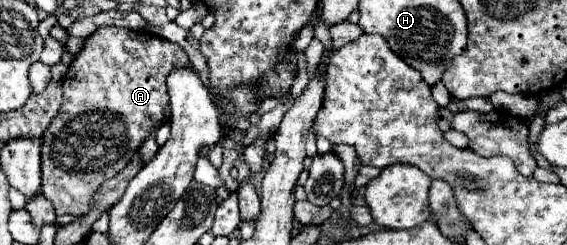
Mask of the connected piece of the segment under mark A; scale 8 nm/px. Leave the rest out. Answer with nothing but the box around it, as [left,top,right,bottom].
[41,27,187,215]

